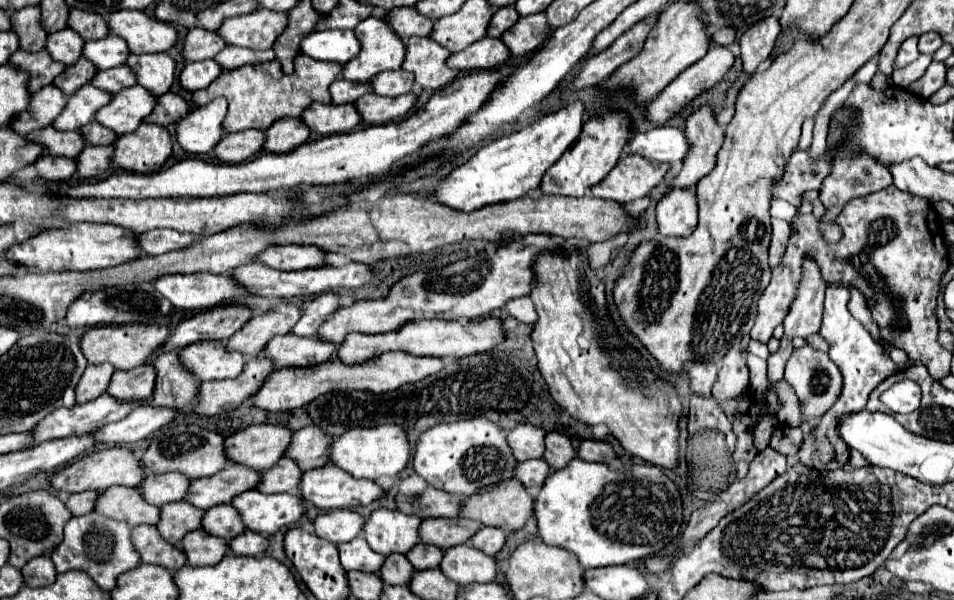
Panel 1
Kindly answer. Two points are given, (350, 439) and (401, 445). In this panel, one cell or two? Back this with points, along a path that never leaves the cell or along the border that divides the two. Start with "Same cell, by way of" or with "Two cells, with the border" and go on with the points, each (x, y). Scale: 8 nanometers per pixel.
Same cell, by way of (375, 448)

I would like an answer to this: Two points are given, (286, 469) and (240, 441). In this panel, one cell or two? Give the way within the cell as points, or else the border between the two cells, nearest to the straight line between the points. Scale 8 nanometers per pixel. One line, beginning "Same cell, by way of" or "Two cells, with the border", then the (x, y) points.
Two cells, with the border (260, 473), (265, 472), (265, 470), (272, 469), (272, 467), (276, 466), (278, 464), (278, 461), (280, 461), (280, 459), (284, 457)

